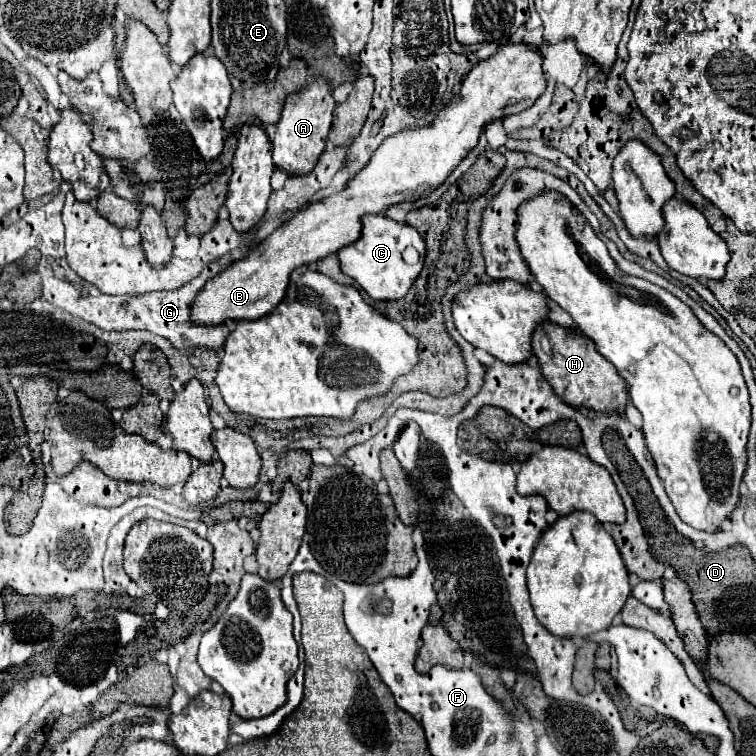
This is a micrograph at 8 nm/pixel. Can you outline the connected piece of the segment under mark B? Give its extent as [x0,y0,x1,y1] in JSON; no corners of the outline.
[192,43,546,325]

